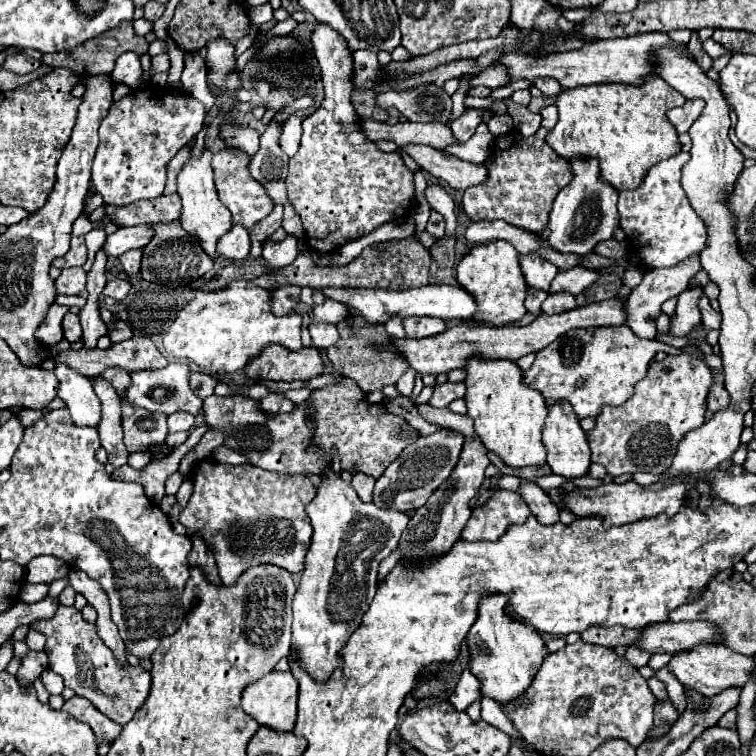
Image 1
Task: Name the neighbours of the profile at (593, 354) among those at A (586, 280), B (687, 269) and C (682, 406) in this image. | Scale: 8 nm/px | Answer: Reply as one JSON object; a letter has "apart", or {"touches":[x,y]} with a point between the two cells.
{"A":"apart","B":{"touches":[637,334]},"C":{"touches":[630,396]}}

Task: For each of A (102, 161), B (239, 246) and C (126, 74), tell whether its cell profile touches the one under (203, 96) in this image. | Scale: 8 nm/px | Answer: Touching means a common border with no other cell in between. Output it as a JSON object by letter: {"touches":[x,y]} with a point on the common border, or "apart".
{"A":{"touches":[195,98]},"B":"apart","C":"apart"}

